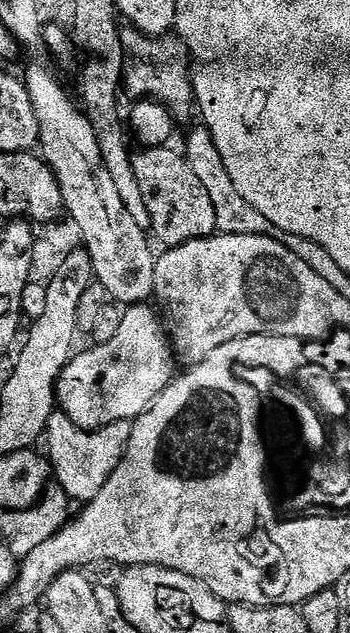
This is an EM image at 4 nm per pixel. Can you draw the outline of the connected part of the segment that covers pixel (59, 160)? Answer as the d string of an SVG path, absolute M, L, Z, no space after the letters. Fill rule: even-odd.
M44 62L30 63L28 71L22 74L26 92L30 92L30 104L34 104L34 116L38 116L39 153L58 180L66 214L80 229L80 238L84 241L81 243L91 257L95 281L106 288L111 301L118 301L122 306L147 303L154 296L153 243L146 231L138 228L134 216L126 212L118 197L118 188L110 172L106 172L90 120L77 101L68 96L67 88L60 83L61 75Z

